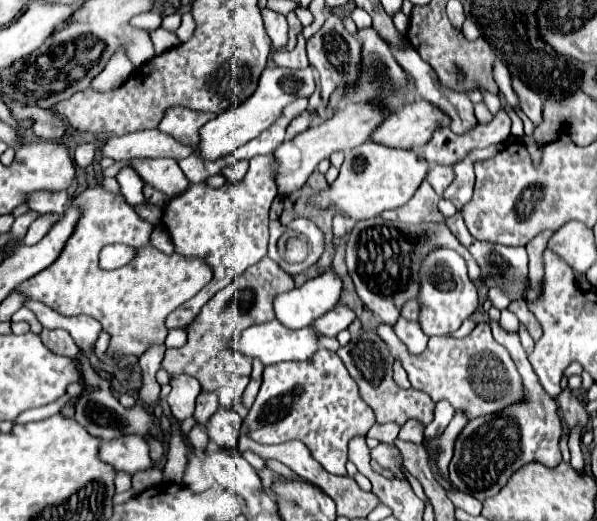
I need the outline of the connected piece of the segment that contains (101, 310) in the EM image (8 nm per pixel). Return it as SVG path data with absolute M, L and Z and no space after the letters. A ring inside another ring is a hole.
M95 185L85 189L73 201L83 215L79 217L67 247L61 251L57 263L27 279L19 285L19 291L65 317L89 315L101 321L105 333L111 337L105 351L107 357L111 357L111 351L139 357L151 343L165 341L165 317L201 291L211 279L211 271L199 258L179 254L171 257L151 247L153 225L141 219L123 195L111 193L103 185ZM111 243L123 243L135 249L135 259L125 265L125 269L103 271L99 267L99 253Z

